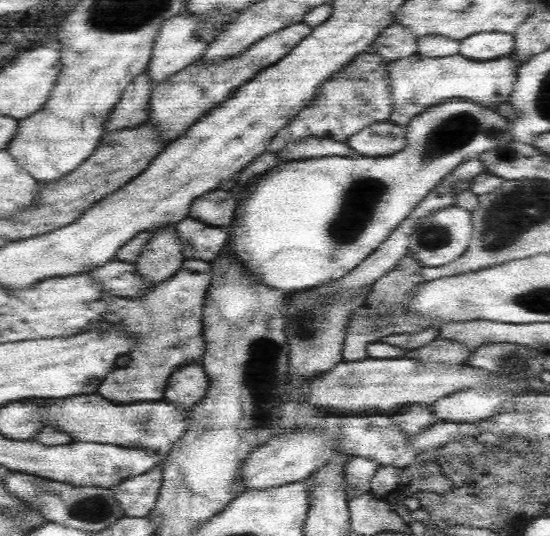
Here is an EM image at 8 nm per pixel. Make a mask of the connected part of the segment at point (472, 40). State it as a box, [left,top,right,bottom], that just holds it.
[460,32,516,60]

